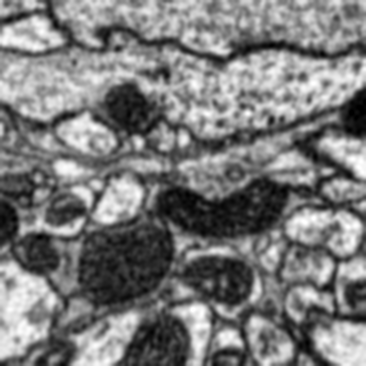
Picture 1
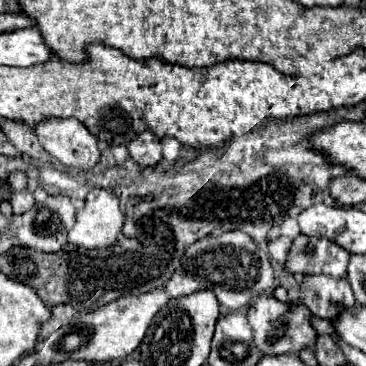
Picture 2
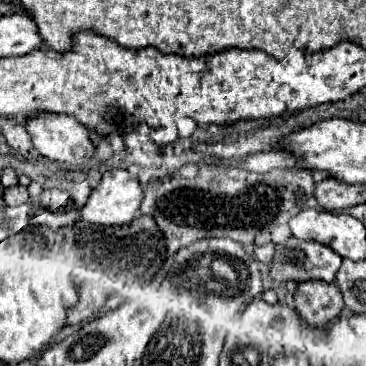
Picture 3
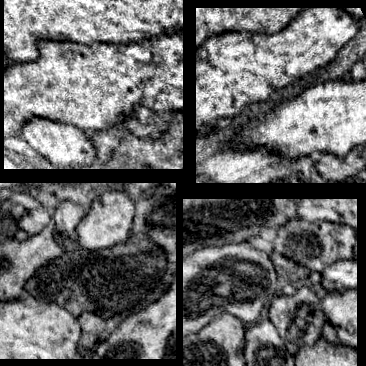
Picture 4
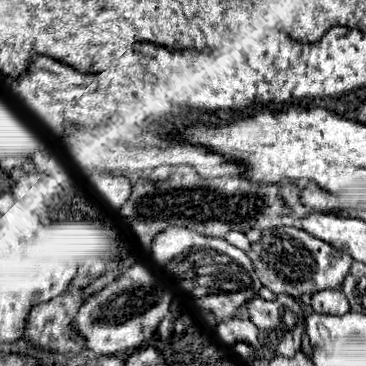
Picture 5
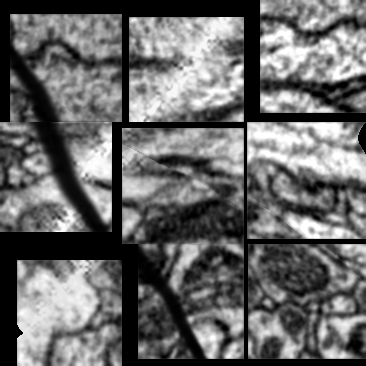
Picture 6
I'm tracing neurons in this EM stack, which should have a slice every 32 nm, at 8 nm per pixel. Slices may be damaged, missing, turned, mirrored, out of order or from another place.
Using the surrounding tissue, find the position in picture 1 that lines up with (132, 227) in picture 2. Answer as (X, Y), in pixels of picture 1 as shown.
(150, 203)

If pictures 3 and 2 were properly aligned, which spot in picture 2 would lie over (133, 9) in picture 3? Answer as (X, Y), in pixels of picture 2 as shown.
(142, 21)

